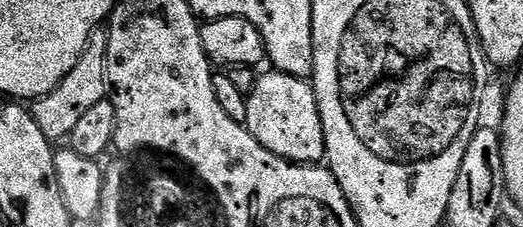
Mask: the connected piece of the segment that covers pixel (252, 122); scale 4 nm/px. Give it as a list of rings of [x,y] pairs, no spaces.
[[[269,72],[257,79],[254,89],[250,91],[247,102],[247,120],[245,127],[251,136],[268,152],[280,156],[289,162],[300,162],[304,166],[313,166],[321,163],[326,156],[326,141],[324,140],[324,128],[318,111],[318,101],[314,95],[313,85],[305,78],[288,76],[277,72]]]

